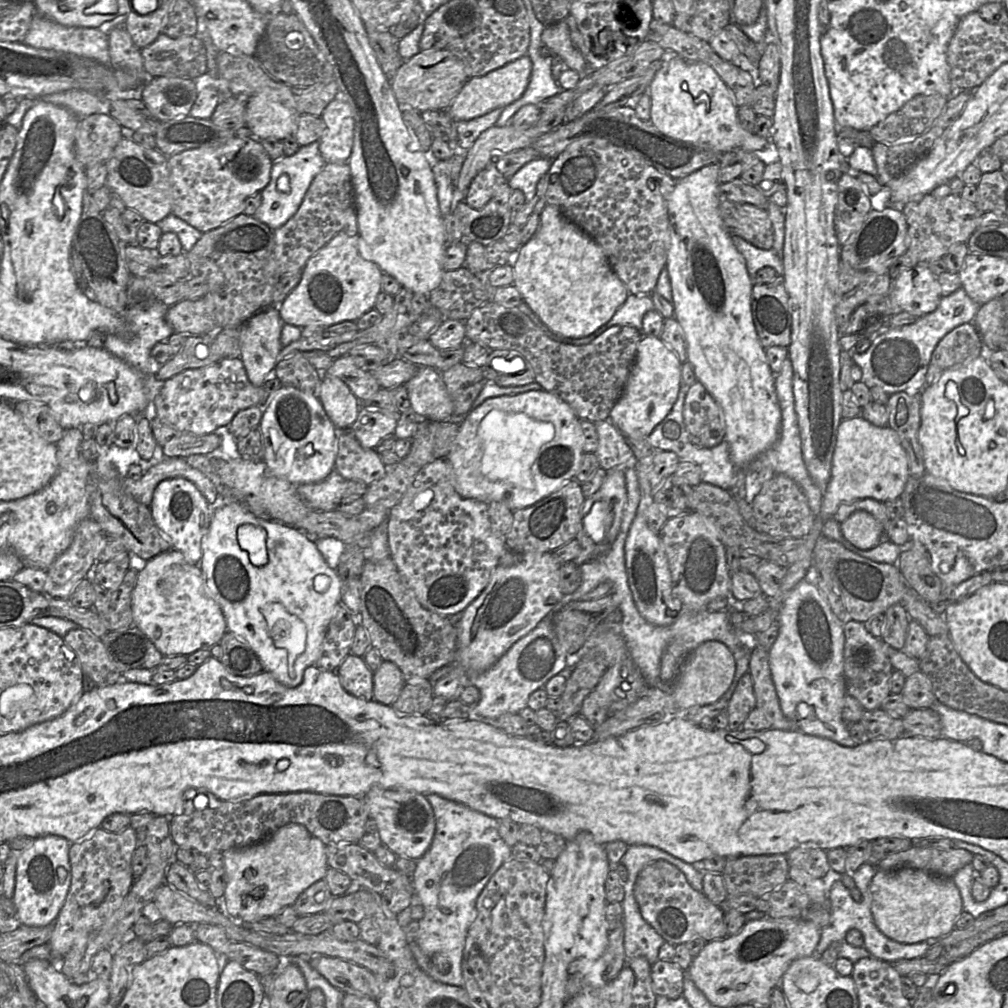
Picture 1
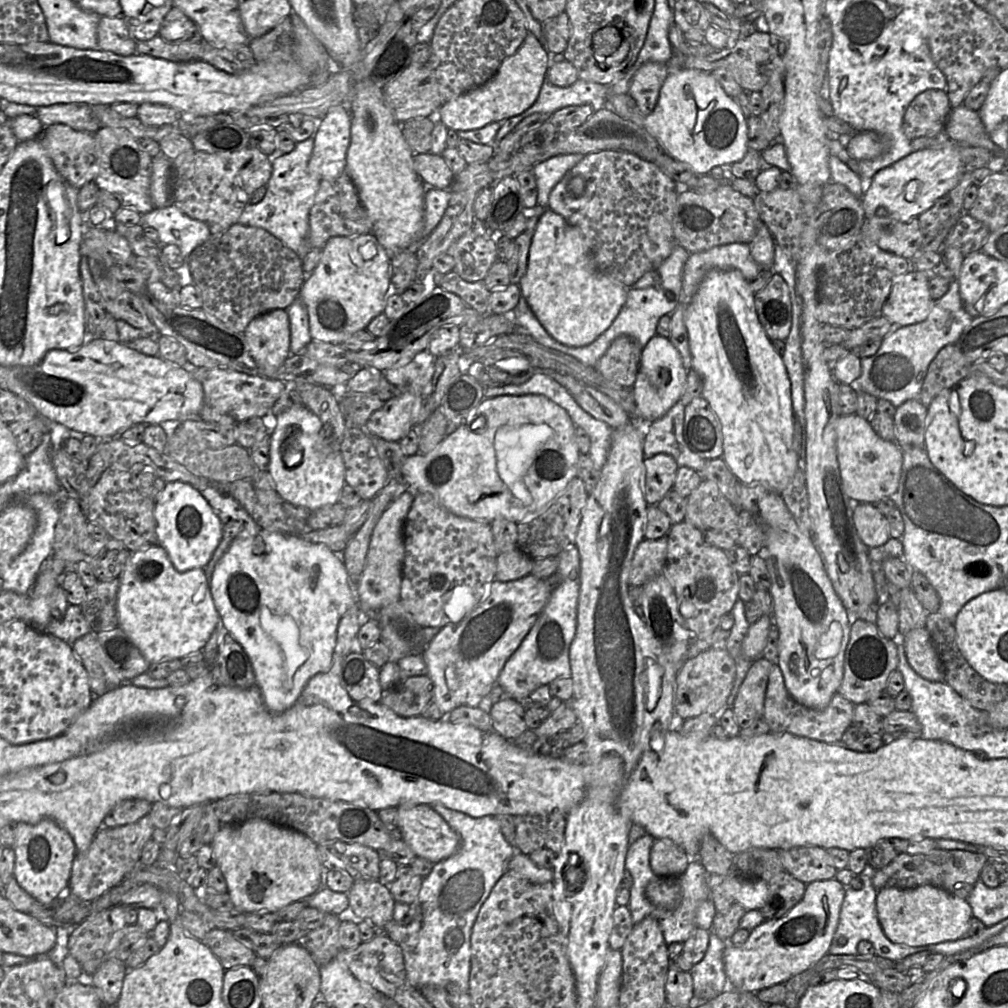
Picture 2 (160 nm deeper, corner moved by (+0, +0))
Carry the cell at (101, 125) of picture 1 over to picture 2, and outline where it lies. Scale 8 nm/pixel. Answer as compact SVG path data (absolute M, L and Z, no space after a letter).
M54 124L44 128L39 139L57 172L70 185L80 189L94 181L98 172L94 133Z

